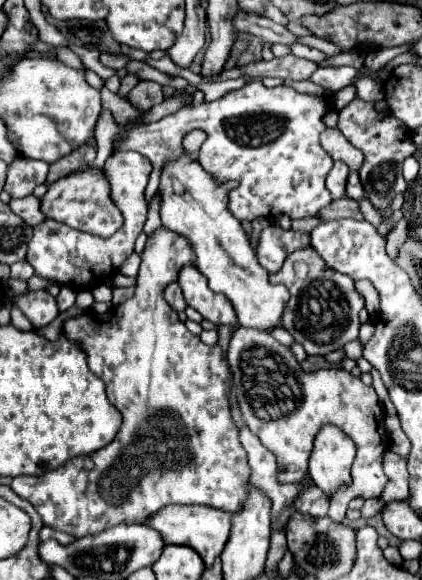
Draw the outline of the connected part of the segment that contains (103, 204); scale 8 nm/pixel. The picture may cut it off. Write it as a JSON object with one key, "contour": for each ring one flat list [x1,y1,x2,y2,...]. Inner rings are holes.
{"contour":[[85,168,81,172,59,178,41,198,41,208,47,218,65,222,75,230,89,232,101,238,113,236,123,226,123,214,111,200,111,186,107,182,107,176,103,174,103,168]]}

